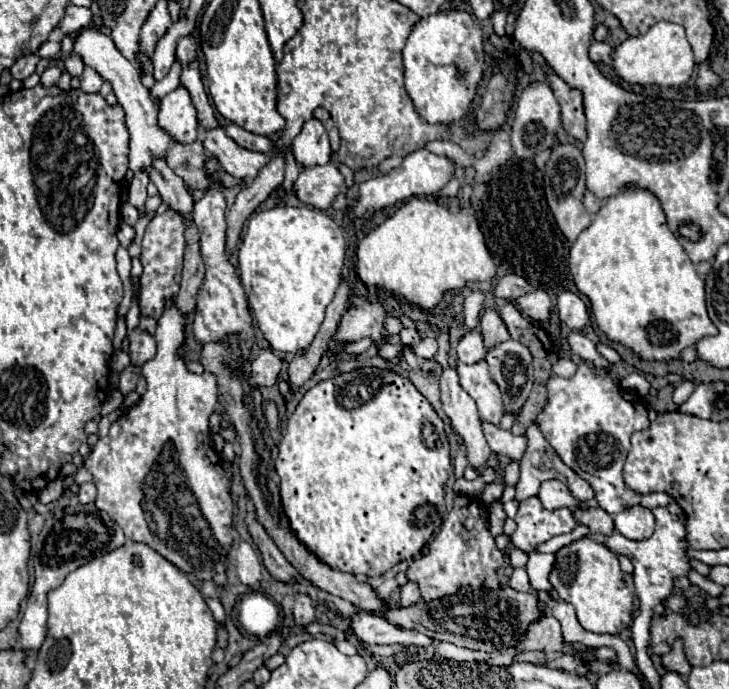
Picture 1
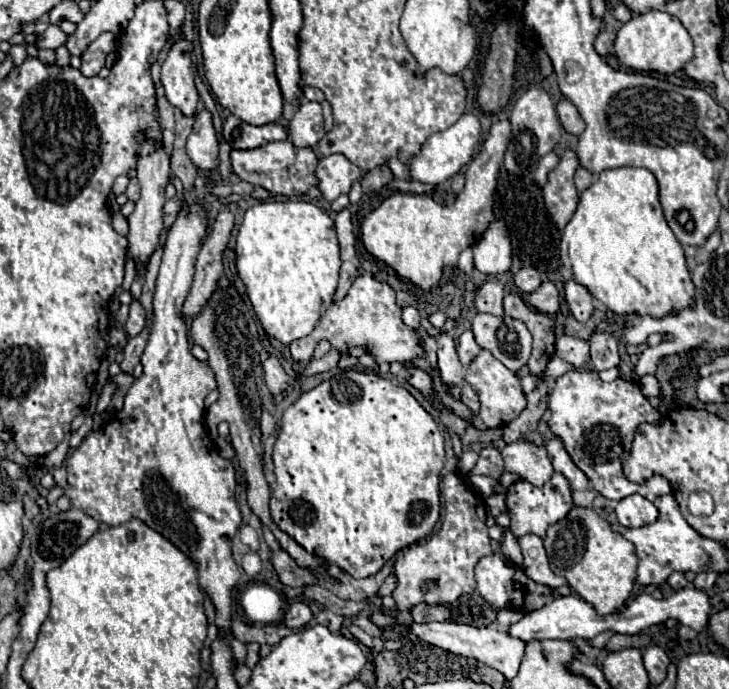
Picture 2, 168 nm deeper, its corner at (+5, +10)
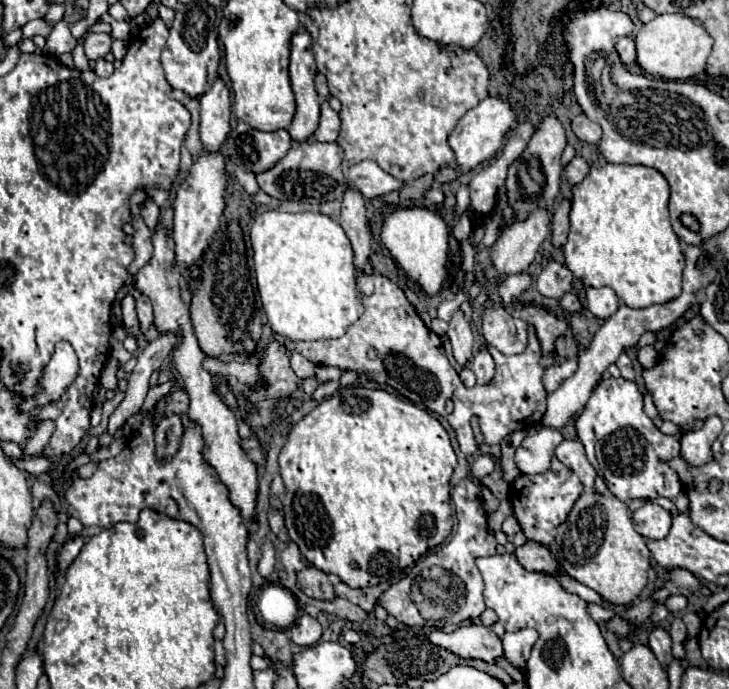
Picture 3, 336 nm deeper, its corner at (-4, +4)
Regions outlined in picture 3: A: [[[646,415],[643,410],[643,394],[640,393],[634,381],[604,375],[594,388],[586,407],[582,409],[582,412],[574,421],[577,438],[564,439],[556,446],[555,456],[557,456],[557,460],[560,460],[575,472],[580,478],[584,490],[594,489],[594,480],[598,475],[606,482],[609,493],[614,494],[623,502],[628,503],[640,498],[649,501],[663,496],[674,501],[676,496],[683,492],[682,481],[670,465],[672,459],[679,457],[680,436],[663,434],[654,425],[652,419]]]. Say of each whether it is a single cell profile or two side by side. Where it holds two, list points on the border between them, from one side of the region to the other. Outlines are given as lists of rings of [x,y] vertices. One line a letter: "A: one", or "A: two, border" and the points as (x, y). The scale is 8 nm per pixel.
A: two, border (576, 438), (583, 446), (587, 460), (595, 469), (596, 475)

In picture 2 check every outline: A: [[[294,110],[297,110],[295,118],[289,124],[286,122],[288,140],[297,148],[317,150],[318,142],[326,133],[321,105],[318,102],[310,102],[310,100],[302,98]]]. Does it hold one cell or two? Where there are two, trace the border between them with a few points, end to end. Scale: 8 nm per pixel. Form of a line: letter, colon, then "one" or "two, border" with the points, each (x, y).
A: one

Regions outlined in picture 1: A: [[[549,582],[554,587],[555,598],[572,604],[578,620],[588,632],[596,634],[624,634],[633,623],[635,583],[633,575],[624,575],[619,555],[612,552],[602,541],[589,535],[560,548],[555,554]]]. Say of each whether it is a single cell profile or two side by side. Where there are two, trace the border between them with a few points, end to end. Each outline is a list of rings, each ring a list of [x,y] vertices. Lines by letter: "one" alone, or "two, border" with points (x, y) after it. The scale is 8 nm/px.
A: one

